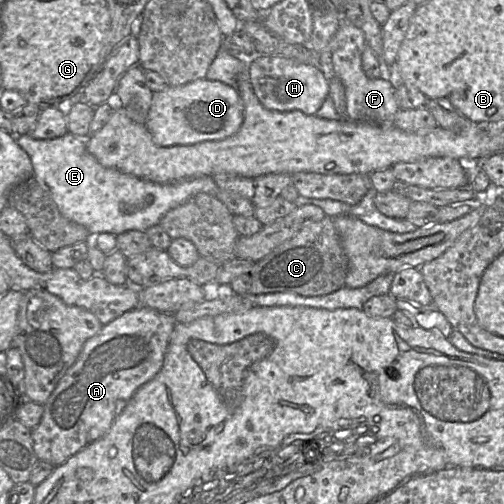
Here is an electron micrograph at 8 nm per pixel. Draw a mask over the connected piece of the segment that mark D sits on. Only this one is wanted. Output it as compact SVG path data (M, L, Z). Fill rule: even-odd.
M197 79L180 86L154 92L144 126L157 146L190 145L232 136L244 120L244 105L236 89L219 81Z

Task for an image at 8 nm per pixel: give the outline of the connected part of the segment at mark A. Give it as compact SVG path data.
M138 306L103 326L98 334L88 339L74 364L43 404L44 412L39 424L30 429L37 458L49 462L54 467L59 466L107 433L135 392L154 378L162 368L170 336L176 324L173 314Z

